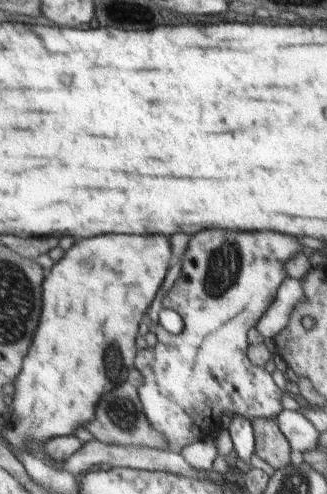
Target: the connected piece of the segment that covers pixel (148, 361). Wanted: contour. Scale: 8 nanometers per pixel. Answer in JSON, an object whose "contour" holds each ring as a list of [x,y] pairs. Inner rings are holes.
{"contour":[[[207,230],[207,232],[199,232],[199,236],[191,236],[189,245],[182,258],[183,268],[181,275],[177,278],[175,284],[167,296],[163,299],[163,309],[171,309],[181,316],[183,319],[183,331],[179,334],[171,334],[167,332],[163,327],[159,326],[157,329],[157,344],[153,348],[147,350],[141,350],[136,361],[136,369],[143,375],[143,383],[137,385],[140,402],[143,406],[143,411],[147,421],[158,430],[160,434],[164,436],[170,442],[170,449],[175,452],[181,452],[181,450],[192,443],[197,442],[197,438],[205,436],[207,434],[212,437],[213,432],[217,431],[213,428],[213,424],[217,424],[217,418],[223,416],[223,412],[239,414],[245,416],[249,421],[259,417],[266,417],[276,419],[279,414],[284,410],[281,399],[283,391],[277,387],[277,384],[273,382],[272,374],[269,374],[264,367],[253,364],[249,358],[249,342],[247,339],[247,333],[251,328],[256,327],[258,321],[263,317],[263,314],[273,305],[277,292],[281,286],[283,280],[287,277],[286,263],[294,255],[298,255],[303,248],[299,246],[299,242],[291,236],[283,236],[283,234],[277,234],[277,232],[251,232],[251,234],[241,234],[241,232],[225,232],[225,230]]]}

